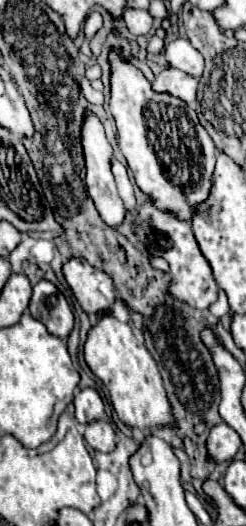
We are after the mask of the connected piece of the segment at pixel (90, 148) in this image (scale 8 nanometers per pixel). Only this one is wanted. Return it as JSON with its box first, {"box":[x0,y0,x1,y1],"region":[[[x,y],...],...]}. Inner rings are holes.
{"box":[83,112,125,228],"region":[[[87,112],[85,116],[85,124],[83,124],[83,150],[85,150],[85,164],[87,164],[87,192],[89,196],[93,198],[95,202],[95,208],[97,212],[101,214],[103,222],[111,228],[119,228],[123,218],[125,218],[125,206],[117,194],[117,186],[115,186],[115,178],[113,178],[113,172],[111,172],[111,160],[113,160],[113,148],[111,144],[107,142],[105,138],[105,132],[103,132],[103,126],[101,122],[97,120],[95,114]]]}

